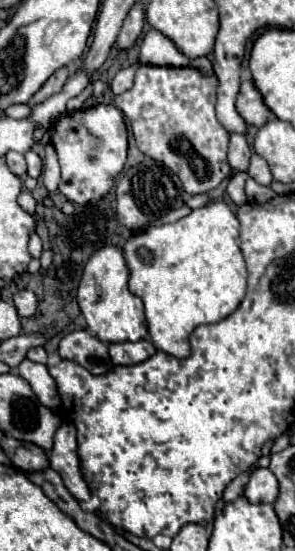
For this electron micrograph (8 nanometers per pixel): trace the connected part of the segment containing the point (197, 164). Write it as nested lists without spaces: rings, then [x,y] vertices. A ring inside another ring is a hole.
[[[141,65],[135,73],[133,87],[115,97],[115,105],[130,122],[137,147],[173,169],[179,175],[183,189],[191,195],[217,189],[229,173],[229,133],[215,115],[217,89],[217,75],[203,75],[193,67]]]

